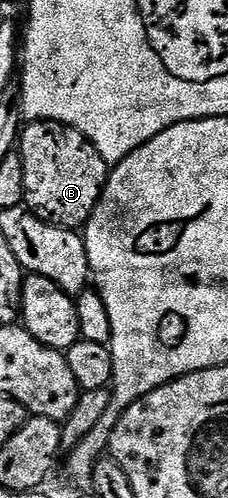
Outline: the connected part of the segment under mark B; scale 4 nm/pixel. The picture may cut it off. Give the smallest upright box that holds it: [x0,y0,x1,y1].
[18,119,110,228]

